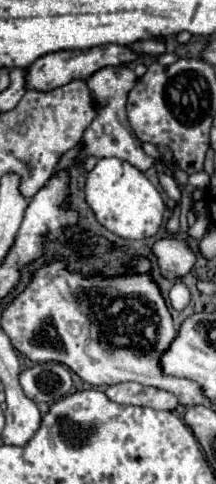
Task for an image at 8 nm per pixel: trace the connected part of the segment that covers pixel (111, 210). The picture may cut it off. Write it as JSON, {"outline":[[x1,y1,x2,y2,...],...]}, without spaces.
{"outline":[[102,158,86,178,86,202,90,204,96,220,112,234,126,240,152,238,162,228,164,200,152,182,132,164,118,158]]}

